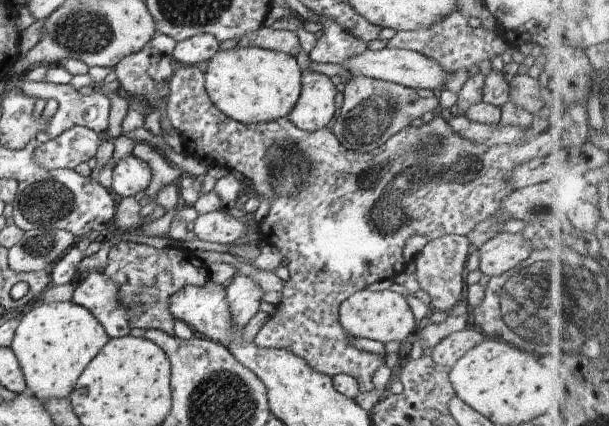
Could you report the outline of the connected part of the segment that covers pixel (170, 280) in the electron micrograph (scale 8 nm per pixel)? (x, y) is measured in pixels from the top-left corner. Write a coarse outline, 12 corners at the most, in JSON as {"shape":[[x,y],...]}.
{"shape":[[121,241],[113,250],[130,328],[174,335],[169,298],[210,280],[195,252]]}

